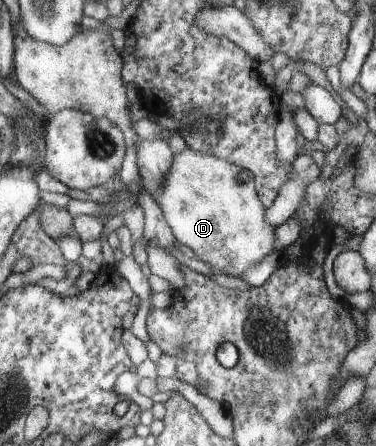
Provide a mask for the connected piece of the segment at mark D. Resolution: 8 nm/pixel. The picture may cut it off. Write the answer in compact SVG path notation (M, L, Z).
M186 146L180 154L174 156L170 173L166 174L162 187L153 199L159 205L177 242L192 249L203 262L208 262L213 268L231 277L238 277L276 250L276 228L268 222L267 208L258 194L256 175L215 154Z

